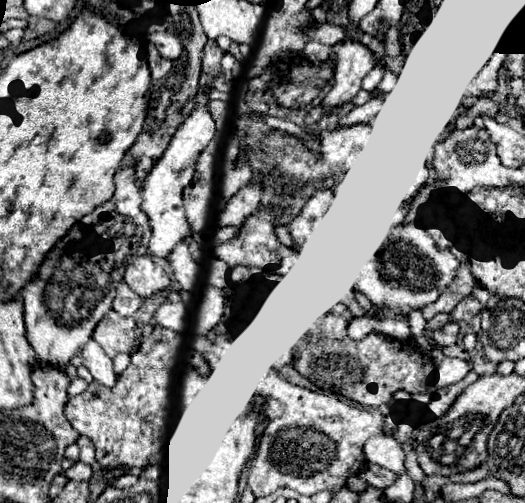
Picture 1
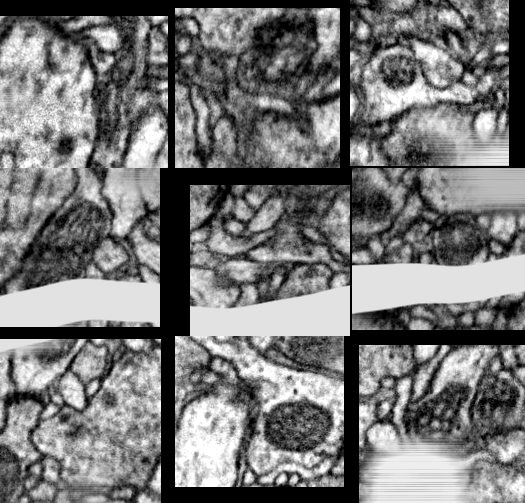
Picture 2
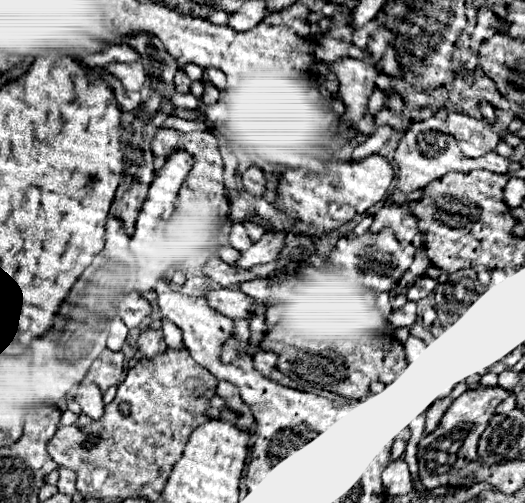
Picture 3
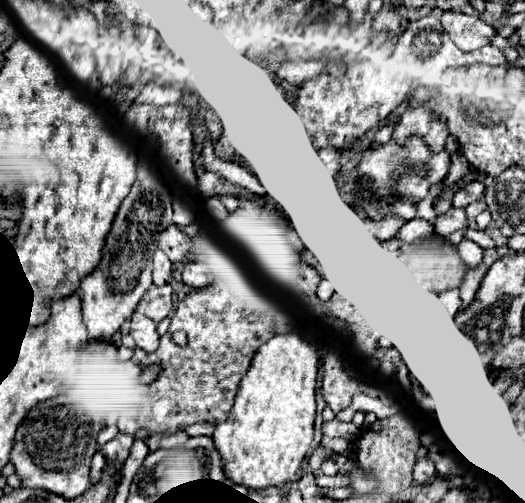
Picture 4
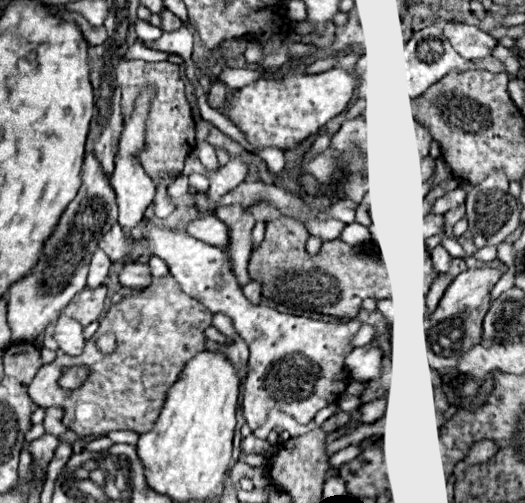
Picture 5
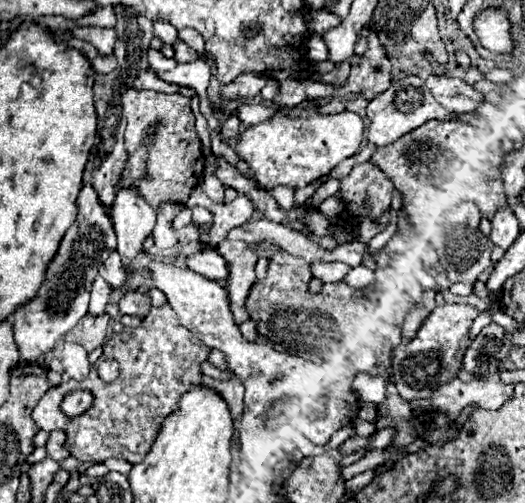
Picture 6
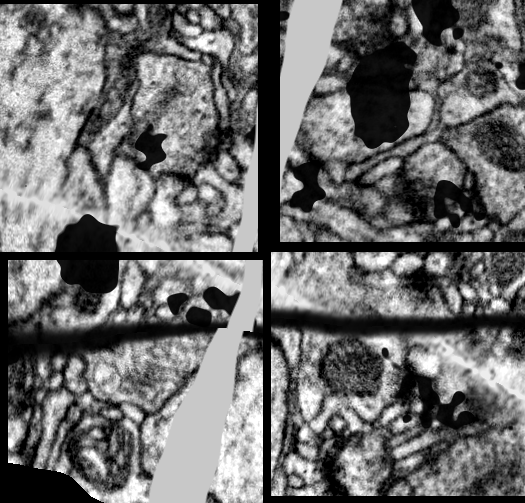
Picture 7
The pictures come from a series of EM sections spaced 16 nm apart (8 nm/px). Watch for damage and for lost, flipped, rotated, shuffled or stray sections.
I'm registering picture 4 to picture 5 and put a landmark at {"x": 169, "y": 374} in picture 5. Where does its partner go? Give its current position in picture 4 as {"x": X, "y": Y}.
{"x": 241, "y": 364}

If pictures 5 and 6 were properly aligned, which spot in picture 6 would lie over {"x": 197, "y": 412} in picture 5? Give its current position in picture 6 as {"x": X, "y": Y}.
{"x": 189, "y": 445}

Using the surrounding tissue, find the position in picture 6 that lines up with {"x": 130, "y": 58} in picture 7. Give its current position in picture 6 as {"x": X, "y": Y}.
{"x": 114, "y": 96}

